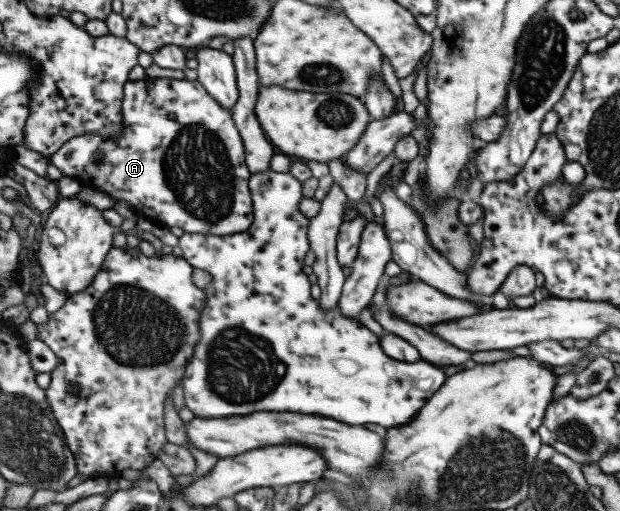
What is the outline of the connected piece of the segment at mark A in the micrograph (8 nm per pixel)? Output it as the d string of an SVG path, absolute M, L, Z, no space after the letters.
M144 77L141 80L128 80L123 87L122 108L127 123L122 127L119 137L104 139L102 135L89 132L78 137L72 137L64 143L58 151L49 156L48 163L58 167L62 175L75 178L83 184L93 185L94 188L107 193L115 201L128 201L141 217L154 219L168 228L180 227L188 233L214 234L227 236L232 233L246 231L253 222L253 201L249 190L249 177L251 173L245 161L245 147L238 129L232 119L230 110L224 109L205 89L198 80L178 80L172 77Z

